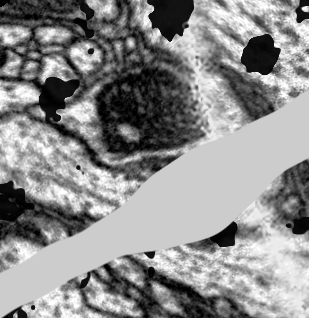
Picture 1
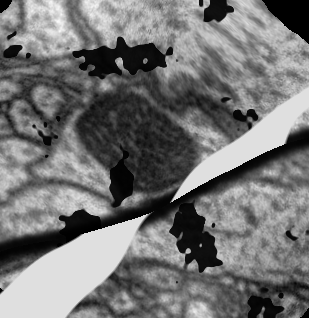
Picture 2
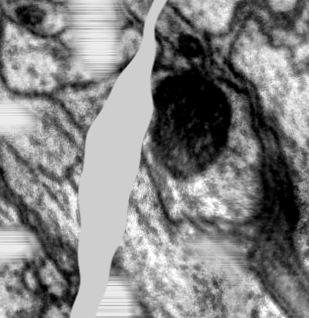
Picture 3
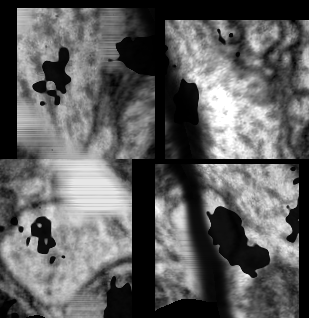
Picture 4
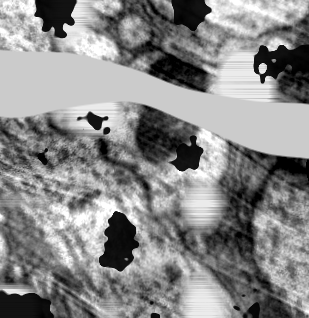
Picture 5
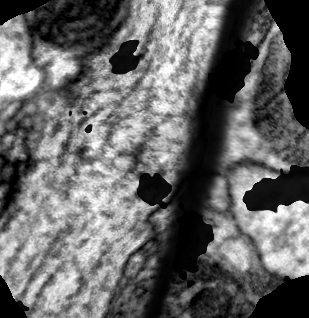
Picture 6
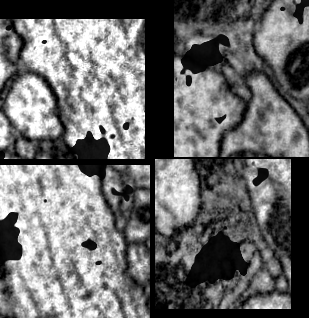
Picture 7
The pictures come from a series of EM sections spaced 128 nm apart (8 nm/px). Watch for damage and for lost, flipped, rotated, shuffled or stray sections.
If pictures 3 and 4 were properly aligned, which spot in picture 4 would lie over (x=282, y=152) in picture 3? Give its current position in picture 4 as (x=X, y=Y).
(x=99, y=109)

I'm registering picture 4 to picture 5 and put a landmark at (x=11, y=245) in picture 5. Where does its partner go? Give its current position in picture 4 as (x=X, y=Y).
(x=295, y=79)

